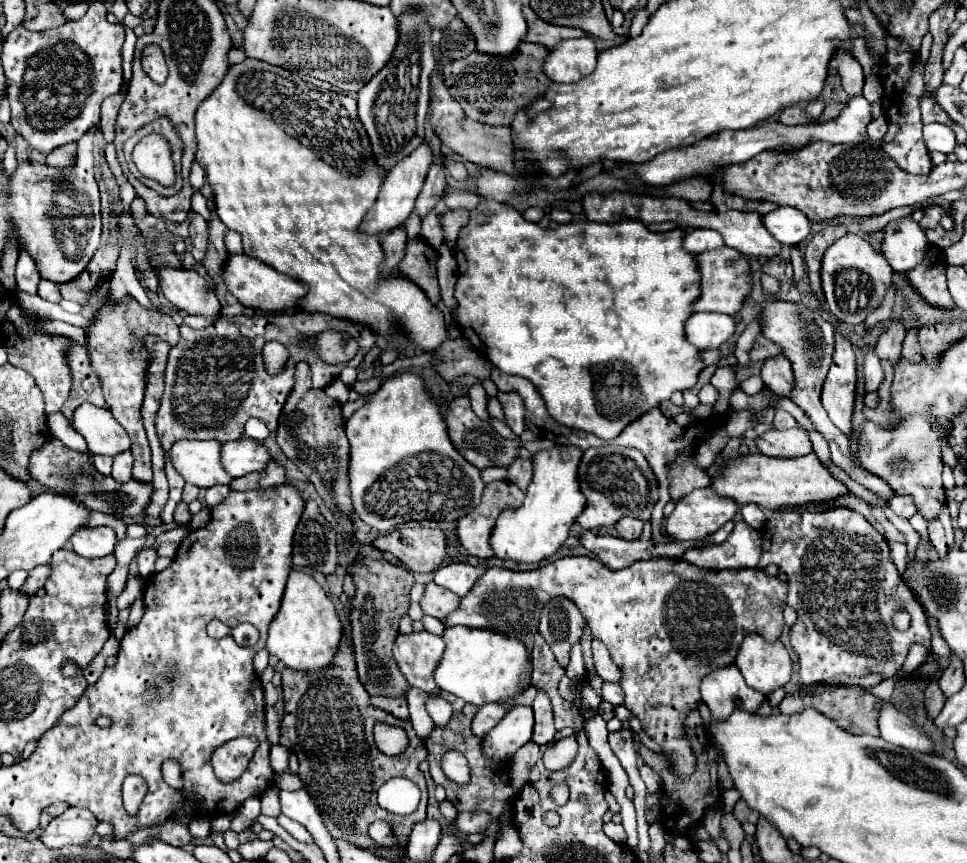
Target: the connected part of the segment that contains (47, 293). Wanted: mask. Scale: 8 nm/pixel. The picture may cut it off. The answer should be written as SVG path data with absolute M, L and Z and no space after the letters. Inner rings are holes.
M40 281L40 285L38 285L38 295L42 297L42 299L46 299L46 301L54 301L54 303L58 303L60 299L62 299L62 295L60 295L60 291L58 291L58 285L54 285L54 283L50 283L50 281Z

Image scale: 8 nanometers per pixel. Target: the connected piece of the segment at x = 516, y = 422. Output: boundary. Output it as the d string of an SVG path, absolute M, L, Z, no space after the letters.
M498 391L498 401L502 403L502 409L504 409L504 423L512 429L512 433L522 435L522 431L524 431L524 403L522 403L522 397L516 391L510 391L510 393Z

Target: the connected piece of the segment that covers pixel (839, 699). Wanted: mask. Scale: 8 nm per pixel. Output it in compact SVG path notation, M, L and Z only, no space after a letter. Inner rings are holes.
M816 687L816 693L806 695L806 693L796 693L796 695L788 695L782 699L780 703L780 711L782 713L800 713L806 707L812 707L820 713L824 713L826 717L832 717L832 721L836 721L836 725L840 725L840 729L846 729L850 733L858 733L860 727L866 727L866 733L870 735L878 735L878 713L883 700L872 694L872 710L865 708L871 703L871 694L861 687L834 687L834 689L822 689Z

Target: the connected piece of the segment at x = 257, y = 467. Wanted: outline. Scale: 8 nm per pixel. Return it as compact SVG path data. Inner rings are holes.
M238 439L222 443L222 463L232 477L242 477L266 469L272 455L268 449L254 439Z

